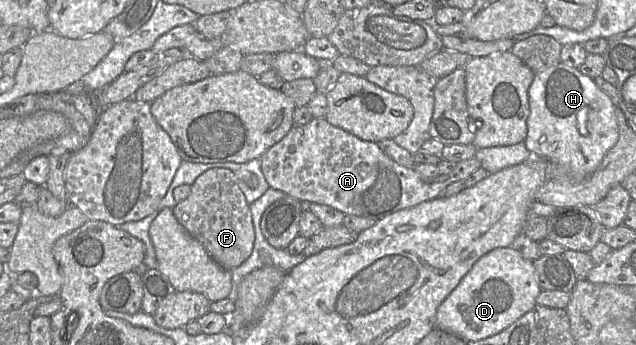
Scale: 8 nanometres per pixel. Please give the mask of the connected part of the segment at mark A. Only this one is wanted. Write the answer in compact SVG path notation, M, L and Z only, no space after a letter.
M314 118L304 125L293 125L288 134L261 156L261 170L269 184L300 201L333 207L345 215L375 220L411 208L442 195L450 184L465 180L481 167L472 157L457 163L448 174L434 178L419 175L390 158L376 142L362 140L330 124L325 118Z

